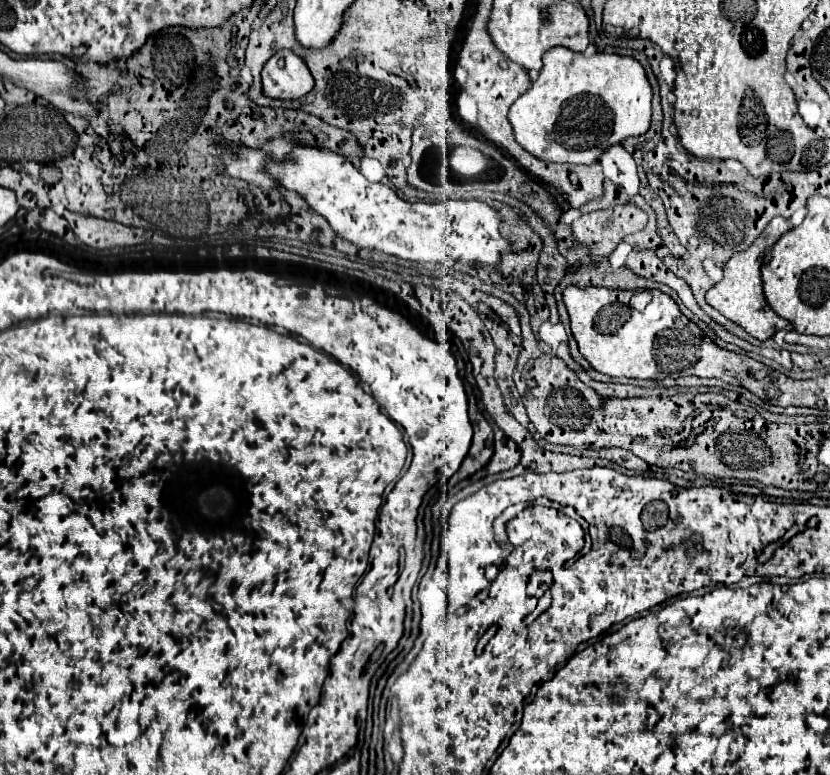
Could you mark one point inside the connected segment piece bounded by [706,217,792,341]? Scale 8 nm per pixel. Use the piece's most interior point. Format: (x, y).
(738, 296)

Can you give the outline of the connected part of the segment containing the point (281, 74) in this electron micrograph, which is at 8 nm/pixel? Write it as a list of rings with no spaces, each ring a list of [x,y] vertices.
[[[276,53],[262,69],[262,91],[274,99],[300,99],[314,87],[306,63],[290,53]]]

